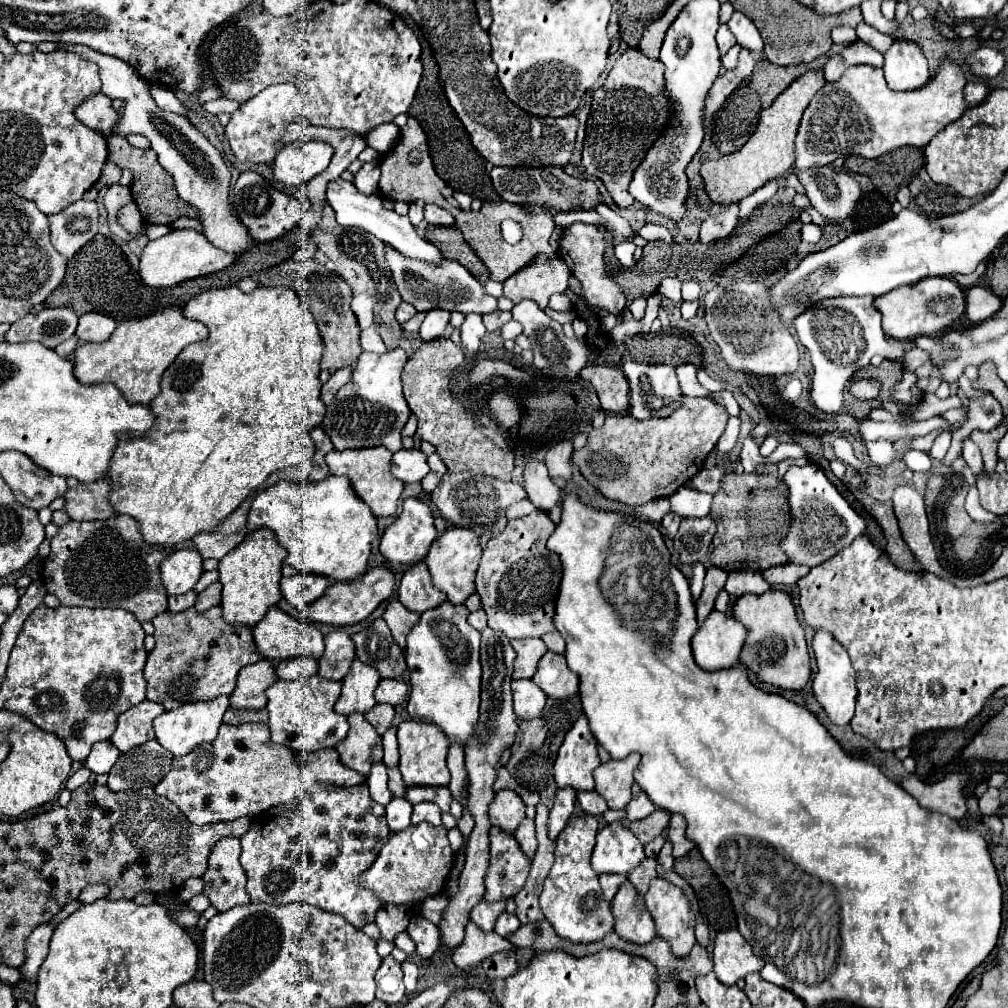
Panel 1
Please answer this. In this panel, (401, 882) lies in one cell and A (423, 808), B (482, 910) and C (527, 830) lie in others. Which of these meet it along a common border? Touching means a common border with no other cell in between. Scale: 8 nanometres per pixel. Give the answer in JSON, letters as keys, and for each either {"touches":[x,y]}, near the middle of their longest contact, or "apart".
{"A":{"touches":[427,822]},"B":"apart","C":"apart"}

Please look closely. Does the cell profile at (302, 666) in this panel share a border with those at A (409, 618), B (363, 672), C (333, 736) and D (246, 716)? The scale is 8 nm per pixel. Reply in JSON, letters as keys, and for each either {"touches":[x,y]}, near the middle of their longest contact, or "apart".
{"A":"apart","B":"apart","C":{"touches":[296,679]},"D":"apart"}

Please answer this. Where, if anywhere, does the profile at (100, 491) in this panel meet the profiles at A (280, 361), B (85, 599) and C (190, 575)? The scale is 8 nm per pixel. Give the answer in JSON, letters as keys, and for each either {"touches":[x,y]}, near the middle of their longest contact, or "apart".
{"A":{"touches":[110,498]},"B":{"touches":[94,520]},"C":"apart"}

